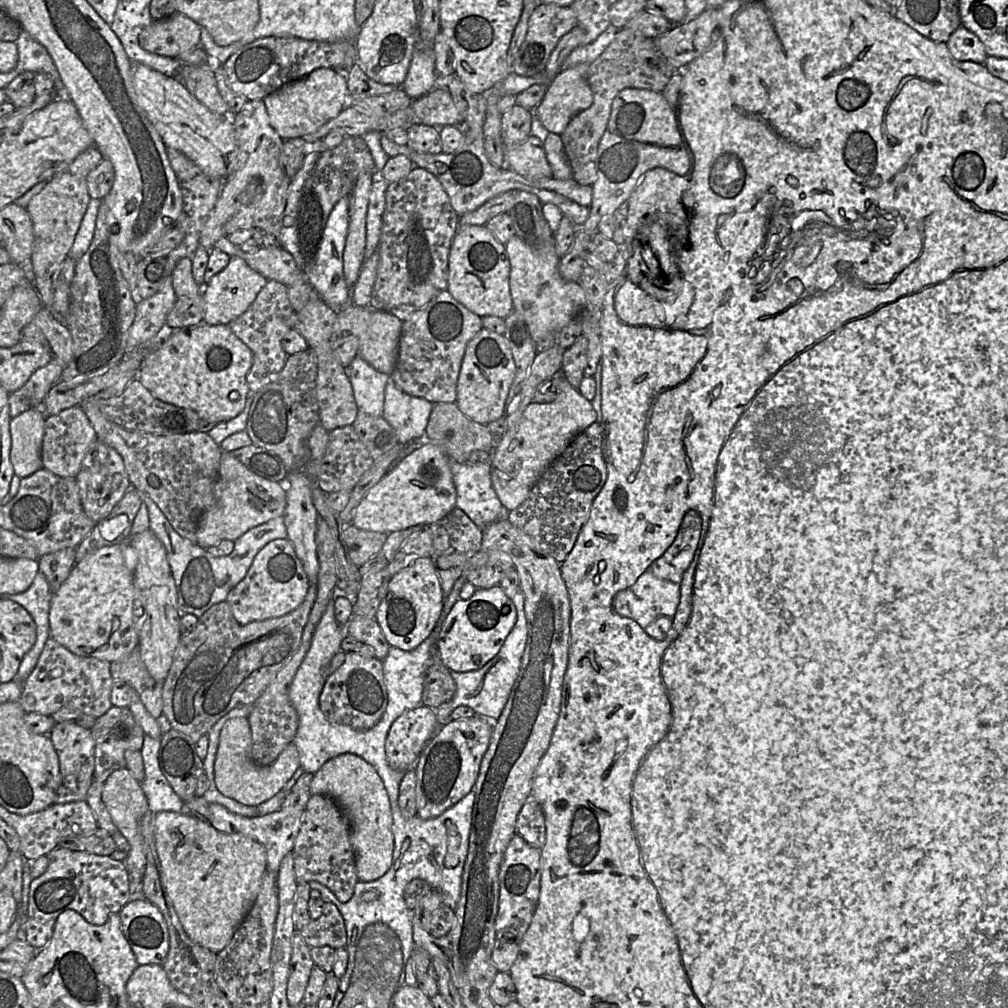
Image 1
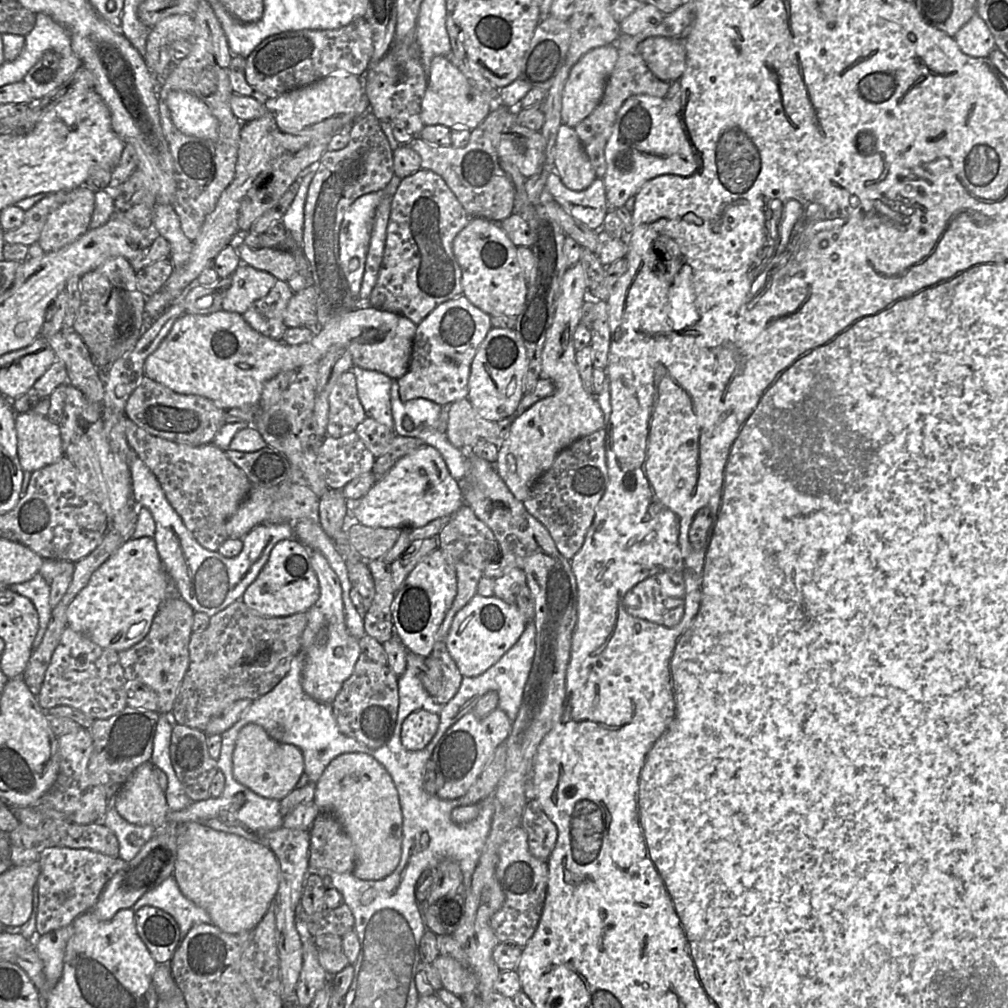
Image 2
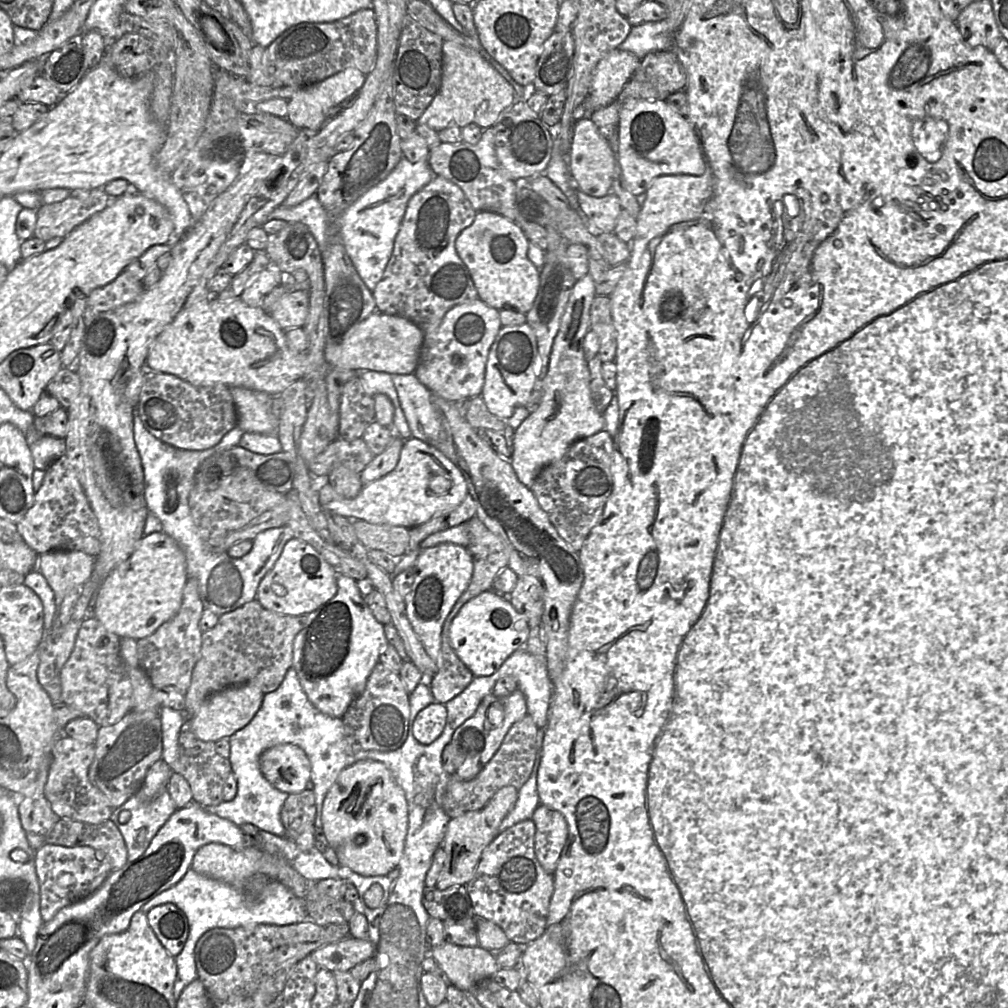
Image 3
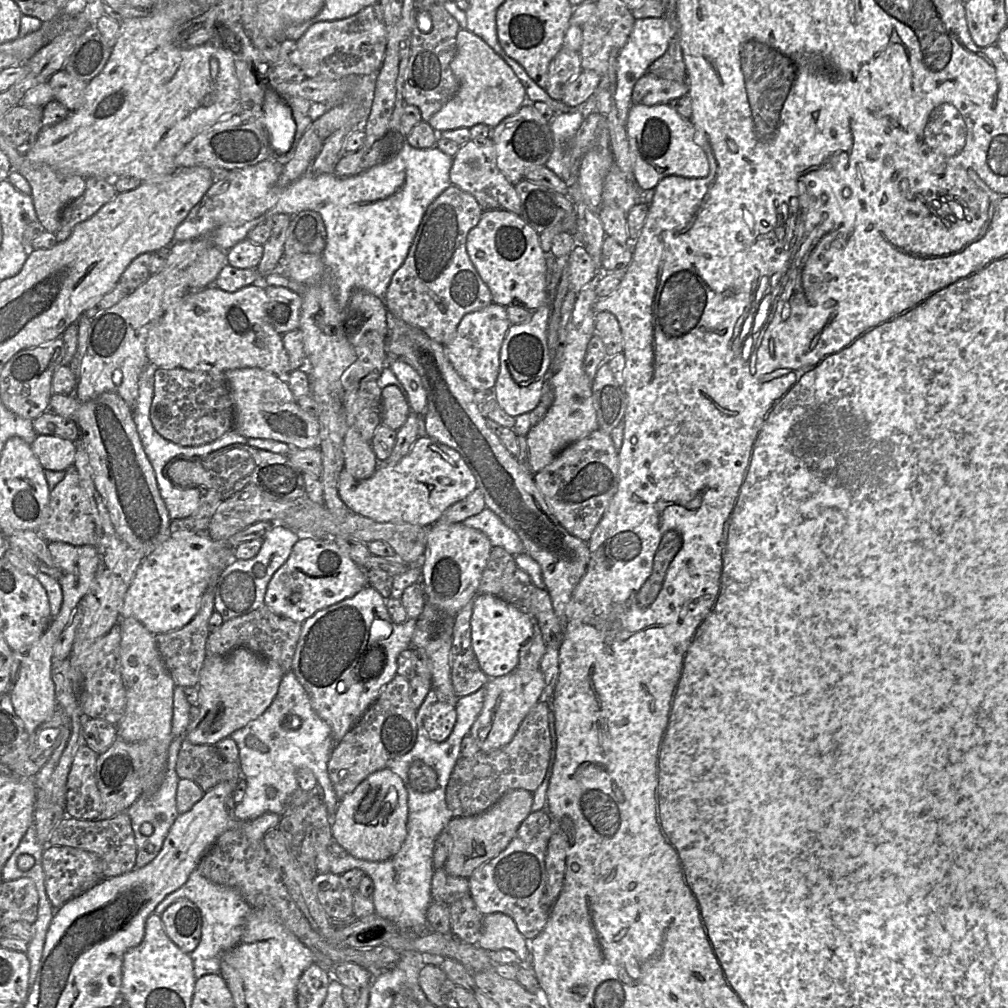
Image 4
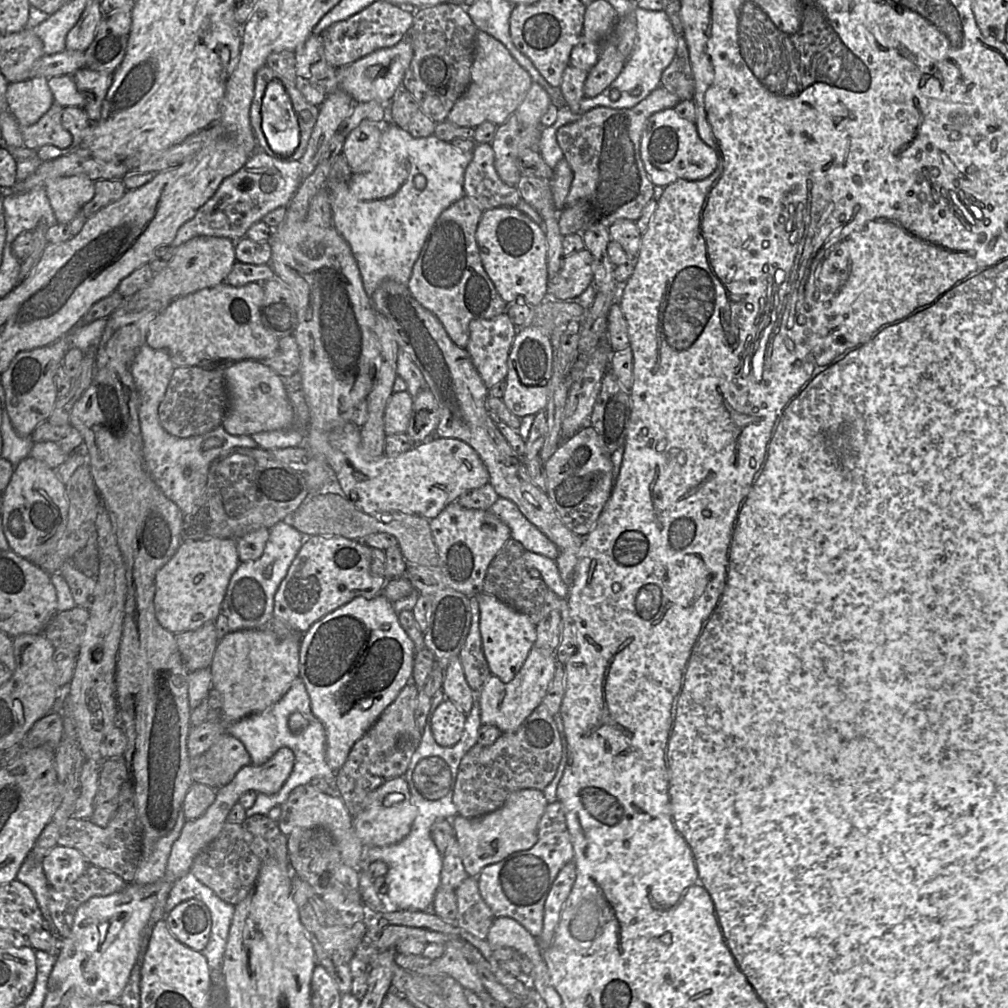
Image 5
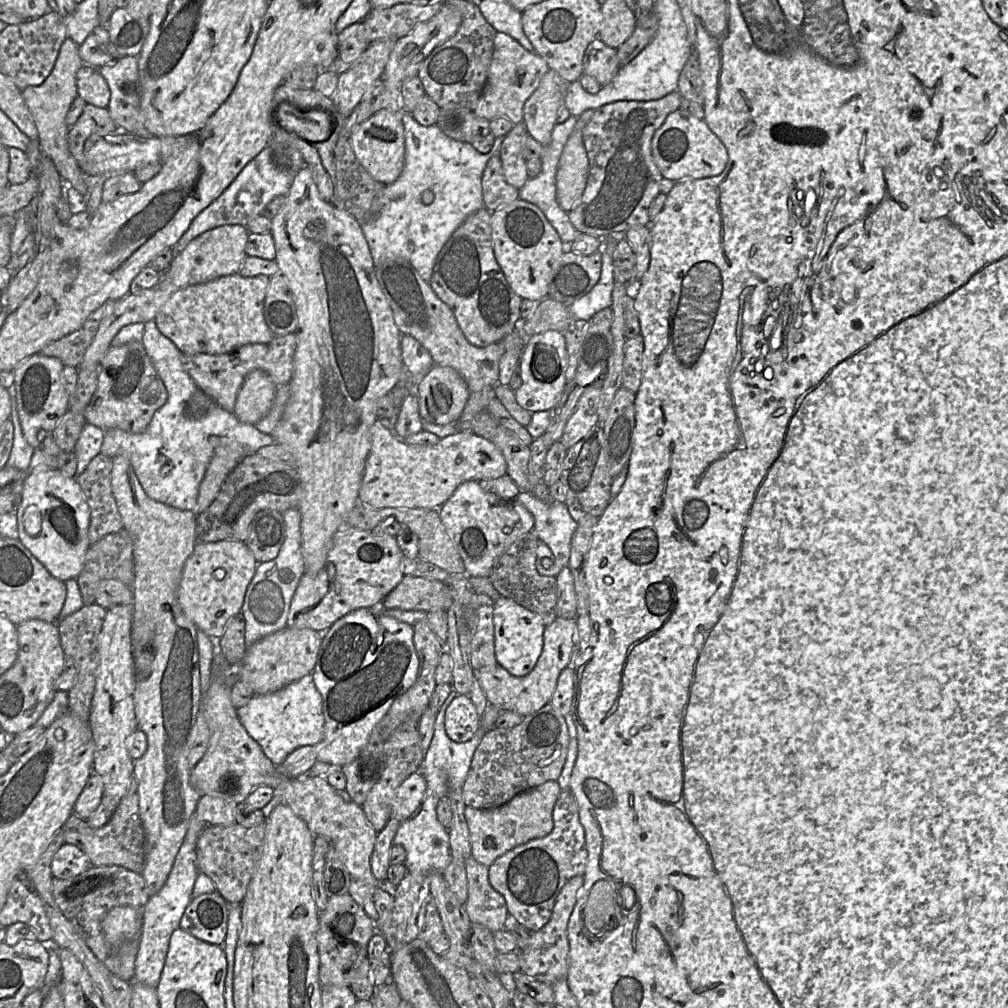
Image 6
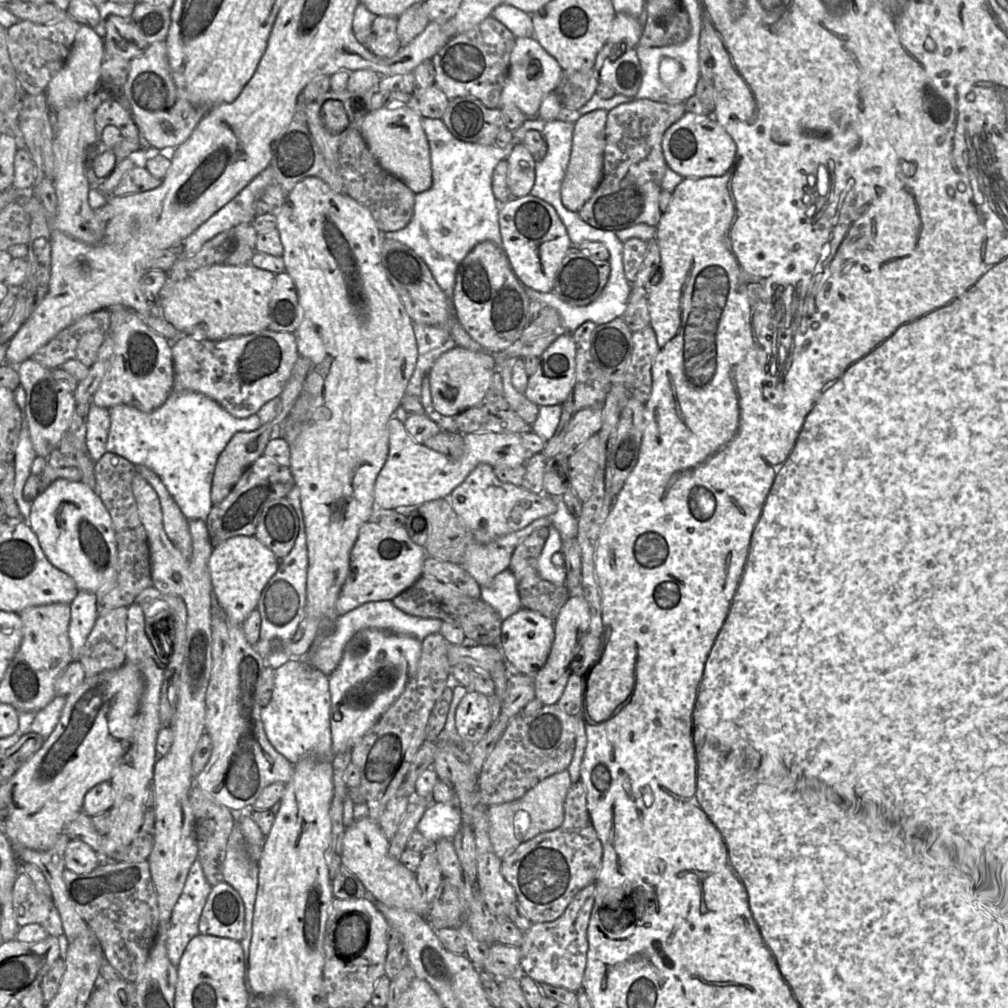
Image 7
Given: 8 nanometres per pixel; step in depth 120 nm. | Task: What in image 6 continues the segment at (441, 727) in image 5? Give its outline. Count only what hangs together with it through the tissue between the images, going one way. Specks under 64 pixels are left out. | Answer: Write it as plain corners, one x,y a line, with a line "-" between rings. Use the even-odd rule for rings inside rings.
466,695
455,697
445,712
445,731
457,743
465,743
473,738
481,726
481,716

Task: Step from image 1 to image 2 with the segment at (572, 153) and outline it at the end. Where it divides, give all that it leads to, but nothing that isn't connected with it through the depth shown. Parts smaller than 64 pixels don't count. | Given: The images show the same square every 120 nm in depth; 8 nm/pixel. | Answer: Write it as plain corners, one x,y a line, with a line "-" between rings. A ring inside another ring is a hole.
621,35
616,42
610,45
616,46
618,50
618,59
607,79
603,97
595,110
574,127
583,150
596,172
597,178
601,179
606,172
606,161
604,155
605,146
612,134
617,113
623,103
633,95
644,94
664,98
671,85
671,83
656,77
648,69
638,51
638,44
633,36

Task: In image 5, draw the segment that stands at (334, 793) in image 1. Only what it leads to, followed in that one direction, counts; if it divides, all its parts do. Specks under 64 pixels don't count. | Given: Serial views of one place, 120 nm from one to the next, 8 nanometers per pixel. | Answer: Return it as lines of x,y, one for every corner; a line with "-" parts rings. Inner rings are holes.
404,777
386,781
366,798
366,807
353,816
353,829
365,846
388,846
407,836
416,816
416,807
411,800
409,786

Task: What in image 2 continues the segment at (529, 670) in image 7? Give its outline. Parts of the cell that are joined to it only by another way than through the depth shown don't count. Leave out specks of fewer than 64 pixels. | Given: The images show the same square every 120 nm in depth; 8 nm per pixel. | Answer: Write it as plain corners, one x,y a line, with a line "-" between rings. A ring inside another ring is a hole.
475,595
454,616
446,636
449,655
463,677
476,677
493,666
520,638
526,619
516,604

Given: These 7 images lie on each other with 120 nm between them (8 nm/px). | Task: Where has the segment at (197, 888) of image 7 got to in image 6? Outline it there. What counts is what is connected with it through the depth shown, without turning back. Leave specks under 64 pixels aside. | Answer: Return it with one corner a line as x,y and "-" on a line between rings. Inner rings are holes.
186,832
166,883
159,892
149,898
141,911
142,925
133,982
157,986
165,965
171,935
176,929
180,929
181,917
193,899
197,875
196,845
193,843
193,837

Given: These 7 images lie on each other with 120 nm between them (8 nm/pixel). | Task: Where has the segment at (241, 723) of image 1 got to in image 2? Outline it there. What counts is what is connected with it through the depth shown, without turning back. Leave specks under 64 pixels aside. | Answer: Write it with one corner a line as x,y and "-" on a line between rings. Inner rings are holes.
250,723
238,733
232,755
232,773
237,782
257,795
281,800
296,788
304,773
304,758
297,746
280,743
272,739
261,726

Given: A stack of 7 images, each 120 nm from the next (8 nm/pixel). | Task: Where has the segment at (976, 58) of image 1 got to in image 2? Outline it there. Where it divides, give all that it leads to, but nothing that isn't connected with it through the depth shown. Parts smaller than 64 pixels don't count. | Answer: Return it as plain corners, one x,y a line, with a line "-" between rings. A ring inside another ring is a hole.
977,14
973,15
953,37
961,51
970,57
989,57
995,48
992,33

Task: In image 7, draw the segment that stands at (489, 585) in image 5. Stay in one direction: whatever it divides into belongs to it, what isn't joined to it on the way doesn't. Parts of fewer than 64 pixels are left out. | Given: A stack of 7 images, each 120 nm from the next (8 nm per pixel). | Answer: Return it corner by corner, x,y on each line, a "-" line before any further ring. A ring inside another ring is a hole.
541,527
532,532
521,544
513,551
508,567
517,583
517,590
523,608
537,611
545,617
555,621
559,616
569,596
569,591
565,585
556,585
540,577
538,572
538,561
548,538
550,528

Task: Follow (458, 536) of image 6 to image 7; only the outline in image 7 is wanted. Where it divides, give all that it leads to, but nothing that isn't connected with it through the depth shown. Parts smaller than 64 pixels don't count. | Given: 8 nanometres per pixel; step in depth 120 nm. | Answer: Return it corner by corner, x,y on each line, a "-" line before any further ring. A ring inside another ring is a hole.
486,463
478,464
446,499
469,528
473,538
483,544
521,530
557,510
557,501
553,497
535,494
523,486
501,482
495,475
494,468

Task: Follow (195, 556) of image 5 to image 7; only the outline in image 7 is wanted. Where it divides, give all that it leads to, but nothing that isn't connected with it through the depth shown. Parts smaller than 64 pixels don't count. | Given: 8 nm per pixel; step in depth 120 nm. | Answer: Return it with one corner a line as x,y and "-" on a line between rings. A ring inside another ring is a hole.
235,537
215,547
208,560
211,594
235,625
256,610
262,590
276,573
280,560
256,537

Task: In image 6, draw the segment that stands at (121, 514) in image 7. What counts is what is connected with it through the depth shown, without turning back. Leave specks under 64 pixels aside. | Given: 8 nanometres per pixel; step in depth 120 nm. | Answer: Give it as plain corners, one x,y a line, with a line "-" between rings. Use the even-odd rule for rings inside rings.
99,453
76,477
90,509
88,540
93,545
105,535
124,528
111,487
113,459

